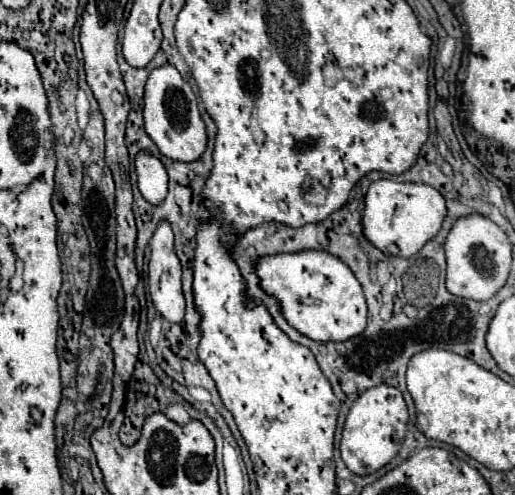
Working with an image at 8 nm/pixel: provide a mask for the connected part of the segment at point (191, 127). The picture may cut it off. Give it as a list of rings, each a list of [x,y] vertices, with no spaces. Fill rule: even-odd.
[[[165,65],[149,73],[143,97],[143,120],[147,135],[155,141],[165,157],[173,161],[195,161],[203,155],[207,131],[197,109],[197,99],[191,85],[175,67]]]

